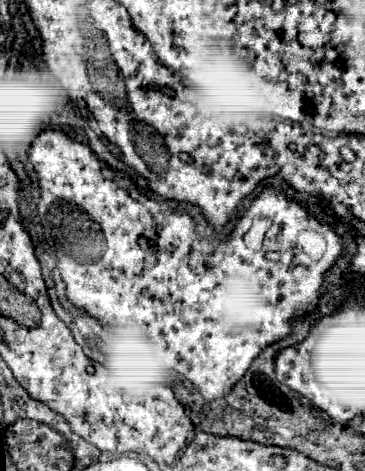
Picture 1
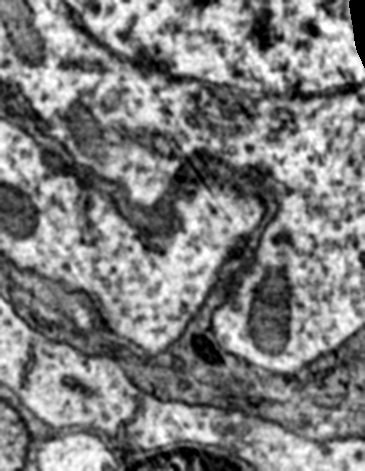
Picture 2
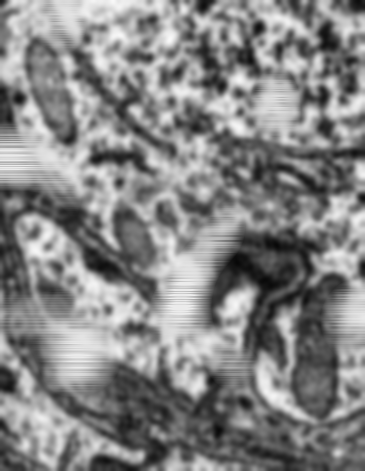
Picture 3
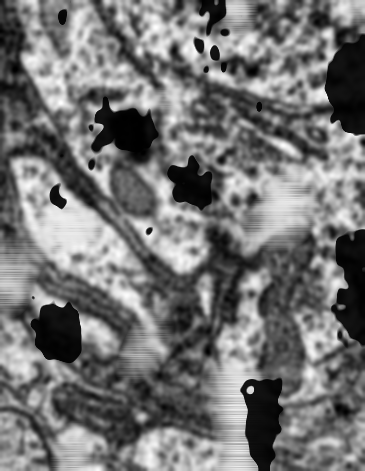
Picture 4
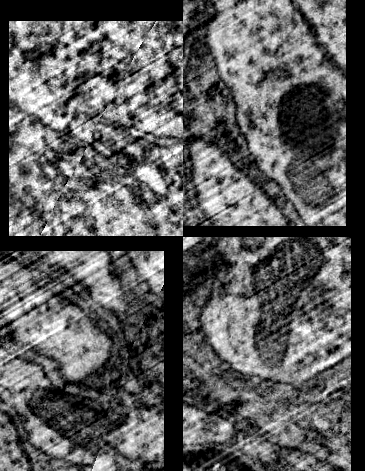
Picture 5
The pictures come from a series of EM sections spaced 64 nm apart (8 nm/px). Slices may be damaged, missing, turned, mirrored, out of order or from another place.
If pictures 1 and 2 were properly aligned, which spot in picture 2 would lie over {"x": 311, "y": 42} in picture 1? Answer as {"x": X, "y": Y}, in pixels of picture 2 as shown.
{"x": 233, "y": 4}

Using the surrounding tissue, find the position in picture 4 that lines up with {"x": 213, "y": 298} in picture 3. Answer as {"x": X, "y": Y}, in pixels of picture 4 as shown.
{"x": 190, "y": 271}

